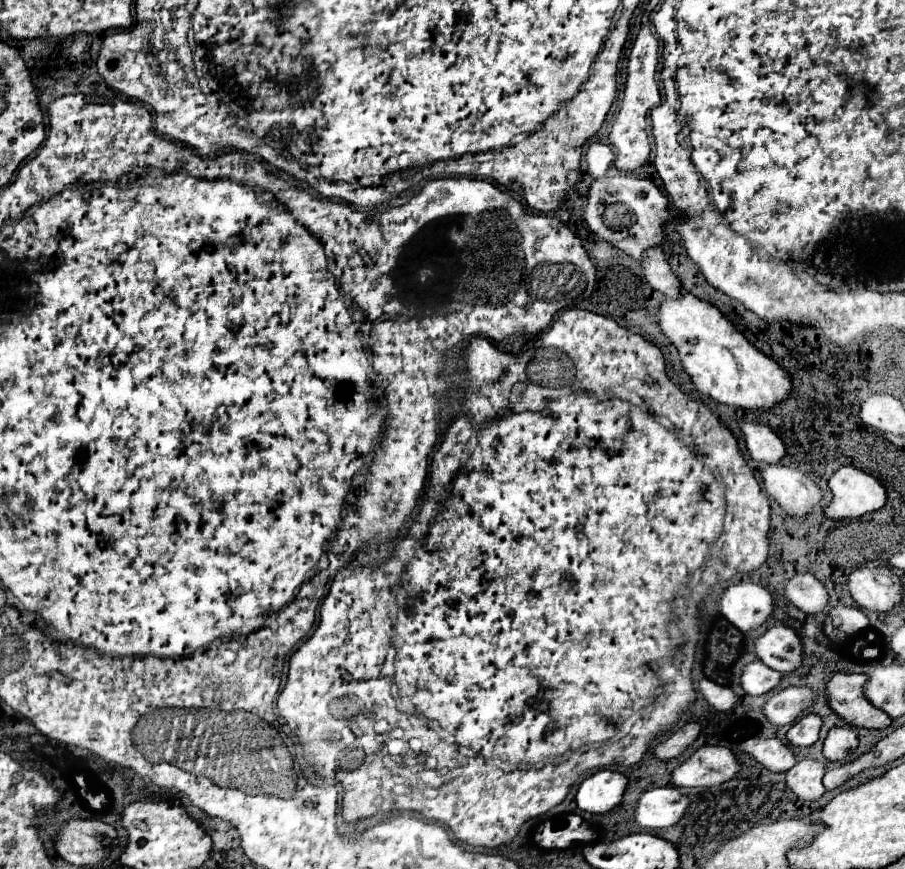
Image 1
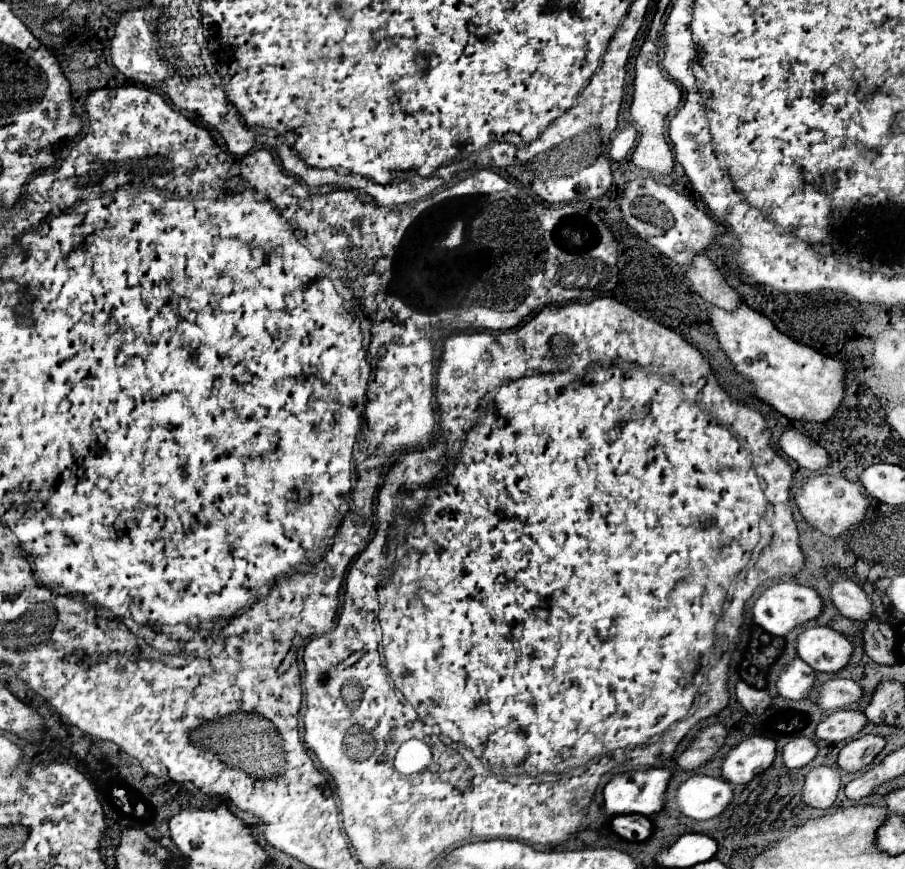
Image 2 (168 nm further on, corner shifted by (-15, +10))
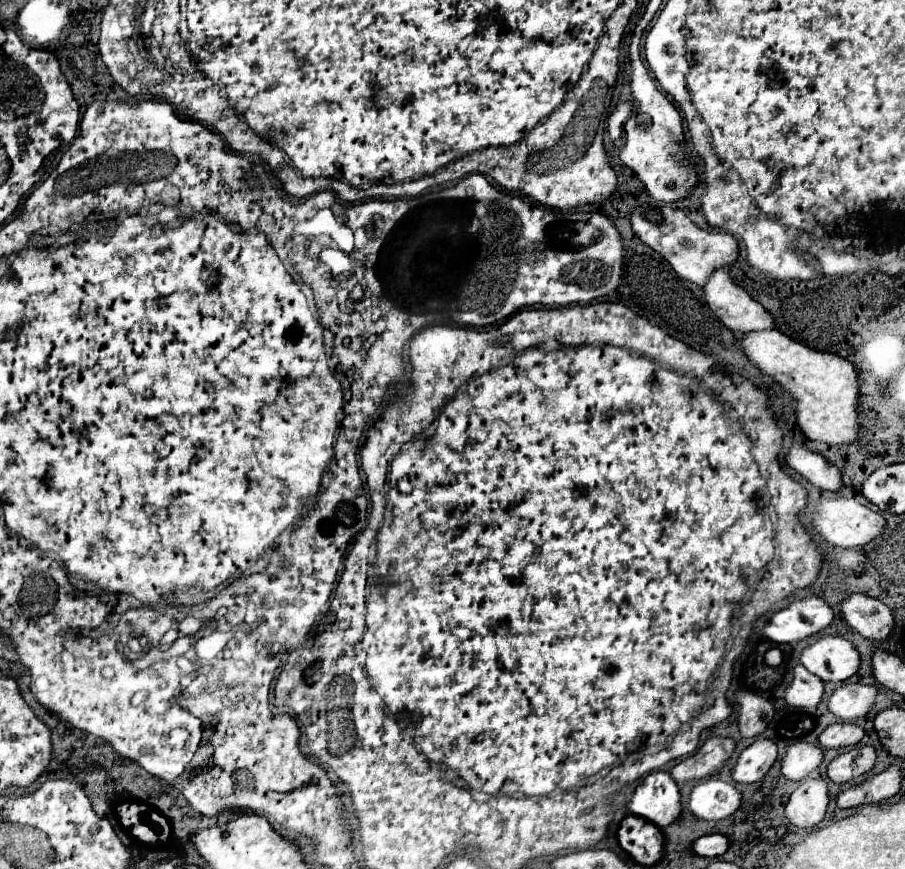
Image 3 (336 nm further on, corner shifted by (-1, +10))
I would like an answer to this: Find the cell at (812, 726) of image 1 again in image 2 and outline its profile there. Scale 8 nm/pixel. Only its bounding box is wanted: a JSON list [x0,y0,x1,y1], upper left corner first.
[816,710,868,742]

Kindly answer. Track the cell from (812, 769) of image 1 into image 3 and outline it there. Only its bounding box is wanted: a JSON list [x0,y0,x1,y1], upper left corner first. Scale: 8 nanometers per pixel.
[786,778,828,826]

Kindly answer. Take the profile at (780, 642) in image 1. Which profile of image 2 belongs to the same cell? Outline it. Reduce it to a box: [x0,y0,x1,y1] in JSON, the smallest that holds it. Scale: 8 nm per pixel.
[798,626,854,674]

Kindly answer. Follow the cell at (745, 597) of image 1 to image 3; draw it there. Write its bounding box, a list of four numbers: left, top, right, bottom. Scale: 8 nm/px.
[762,596,832,644]

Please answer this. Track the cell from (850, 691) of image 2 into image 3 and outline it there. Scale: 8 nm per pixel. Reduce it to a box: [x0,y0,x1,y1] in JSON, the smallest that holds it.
[828,684,876,722]

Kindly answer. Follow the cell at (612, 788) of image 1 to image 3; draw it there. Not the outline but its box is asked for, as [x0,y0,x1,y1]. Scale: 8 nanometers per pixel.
[626,772,682,828]

